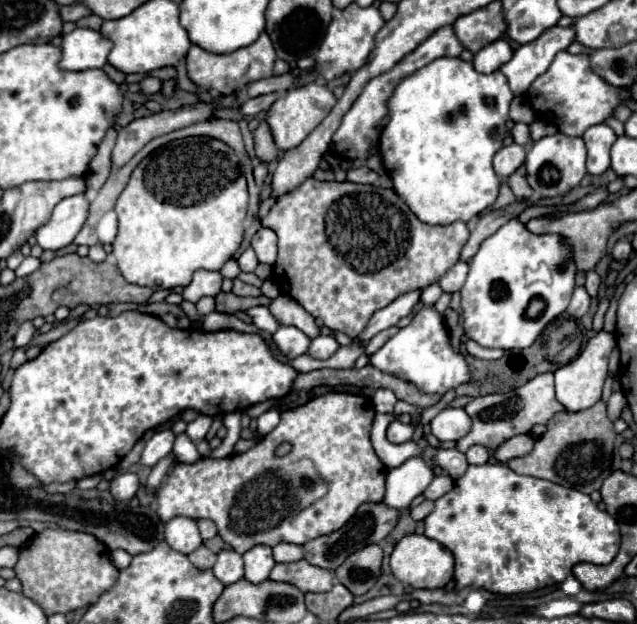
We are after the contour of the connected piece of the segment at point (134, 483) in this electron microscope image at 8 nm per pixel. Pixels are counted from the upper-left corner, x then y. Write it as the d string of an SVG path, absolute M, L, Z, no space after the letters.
M120 473L110 481L110 491L114 495L116 501L128 501L136 495L136 491L140 489L140 481L136 473Z

